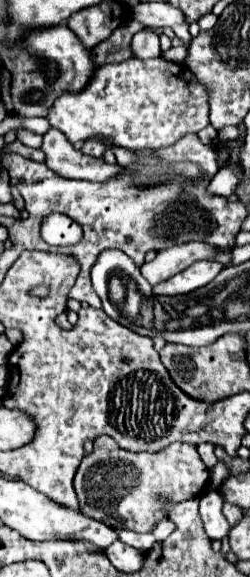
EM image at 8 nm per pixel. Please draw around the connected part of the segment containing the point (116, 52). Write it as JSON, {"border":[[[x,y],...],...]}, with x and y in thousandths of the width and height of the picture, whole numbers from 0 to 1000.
{"border":[[[512,36],[496,43],[480,43],[424,71],[408,71],[400,78],[384,78],[368,85],[368,99],[384,106],[384,113],[424,113],[424,109],[488,109],[536,99],[528,85],[520,85],[520,71],[528,64],[576,50],[552,36]]]}

